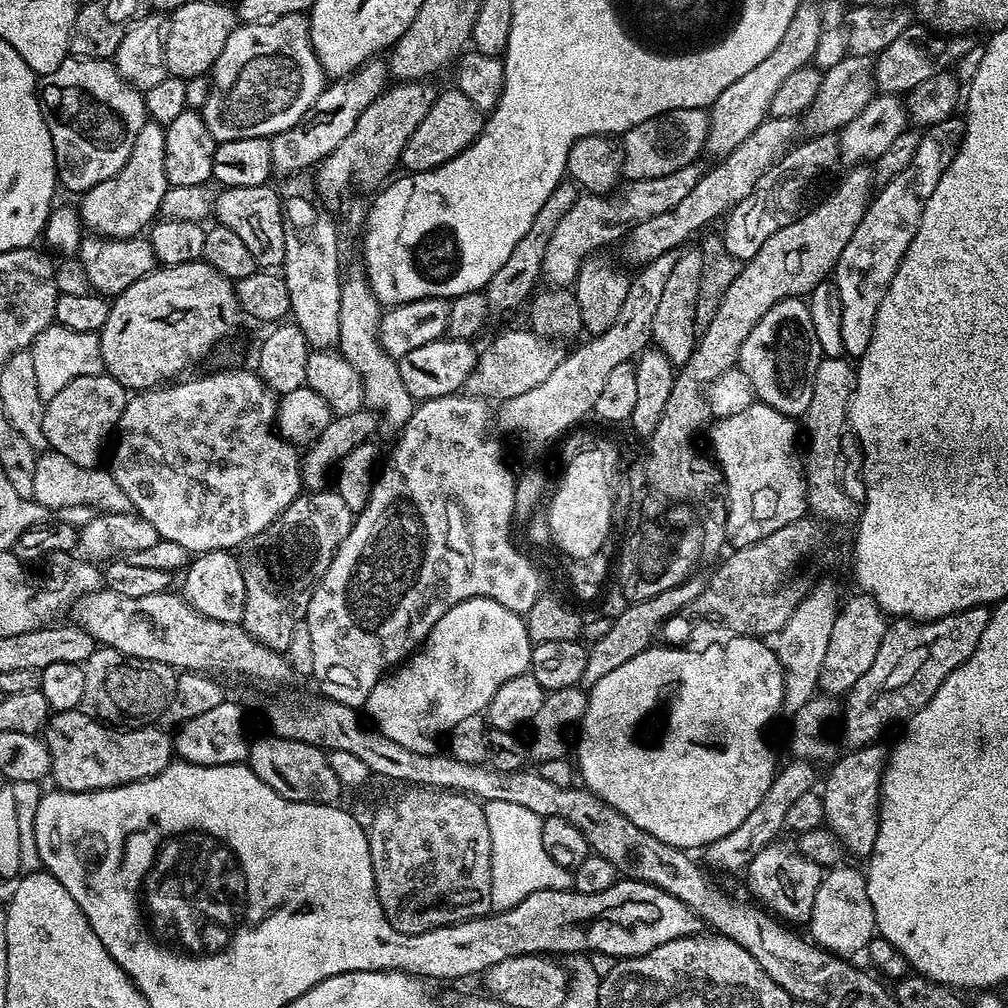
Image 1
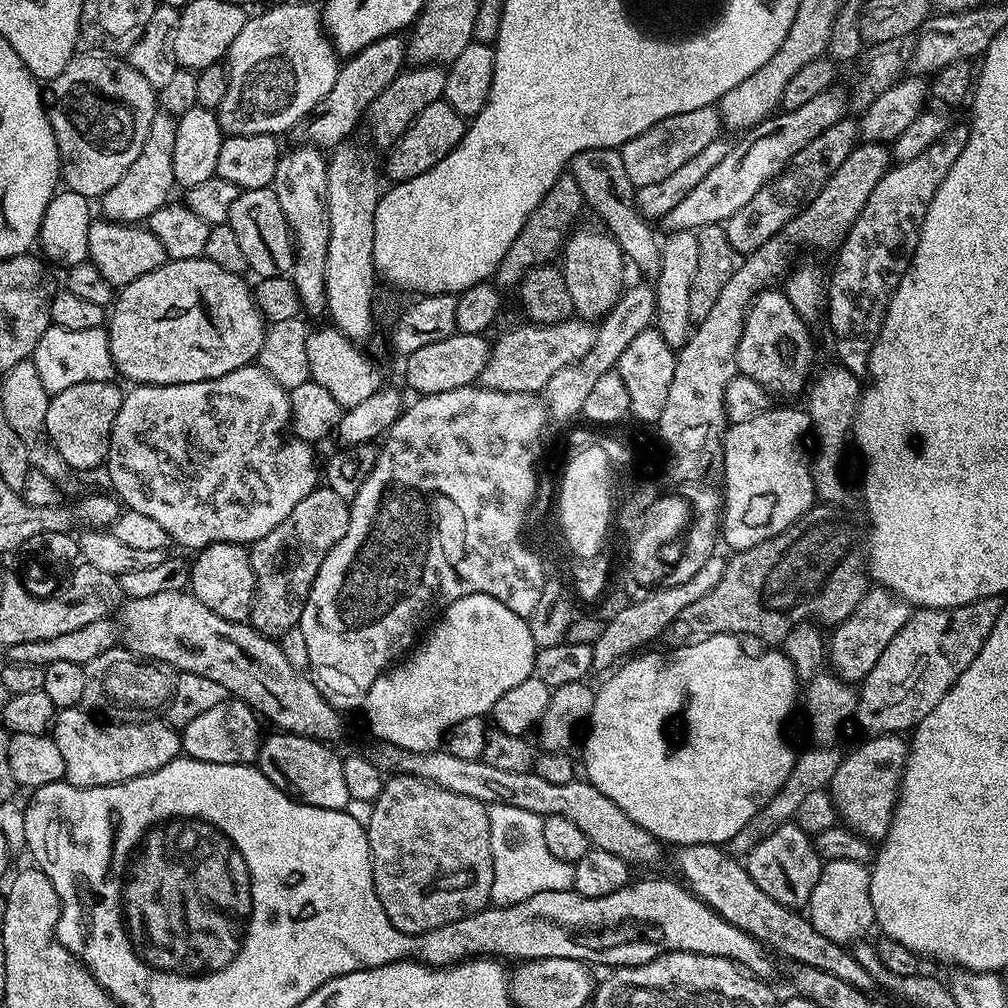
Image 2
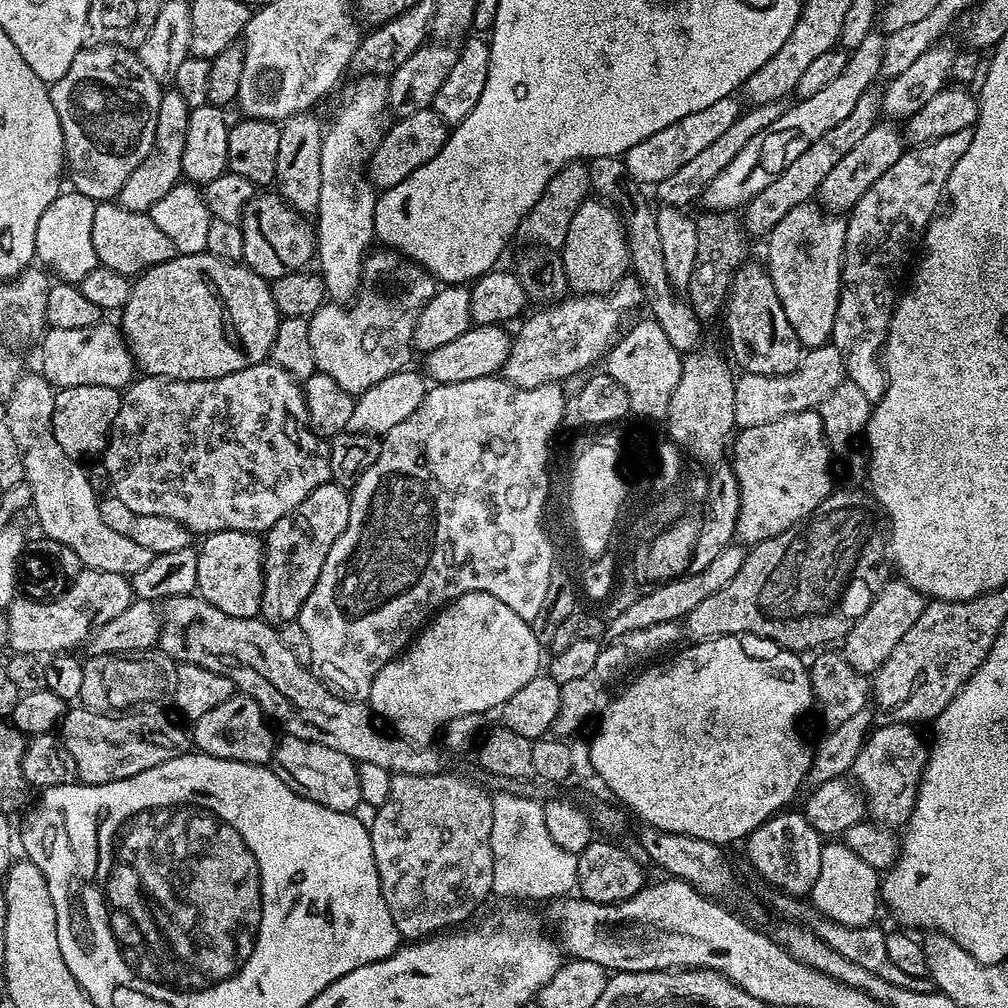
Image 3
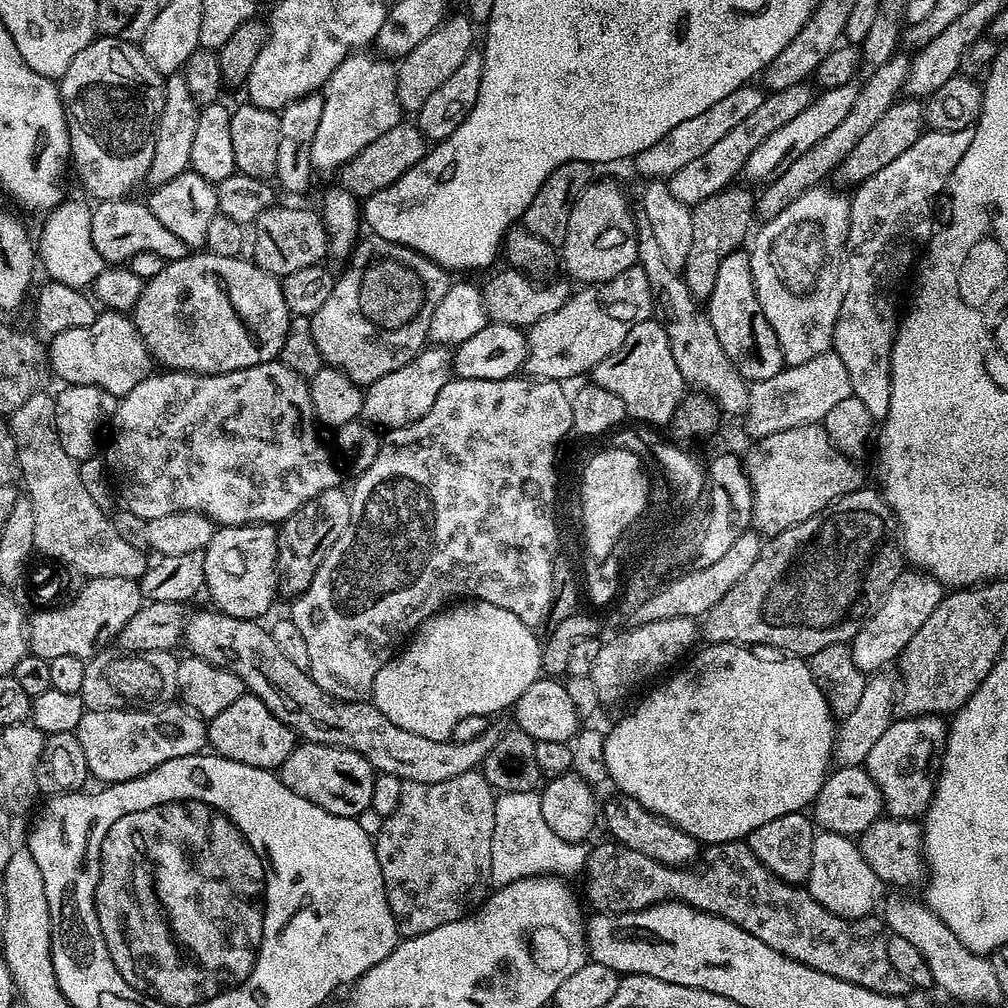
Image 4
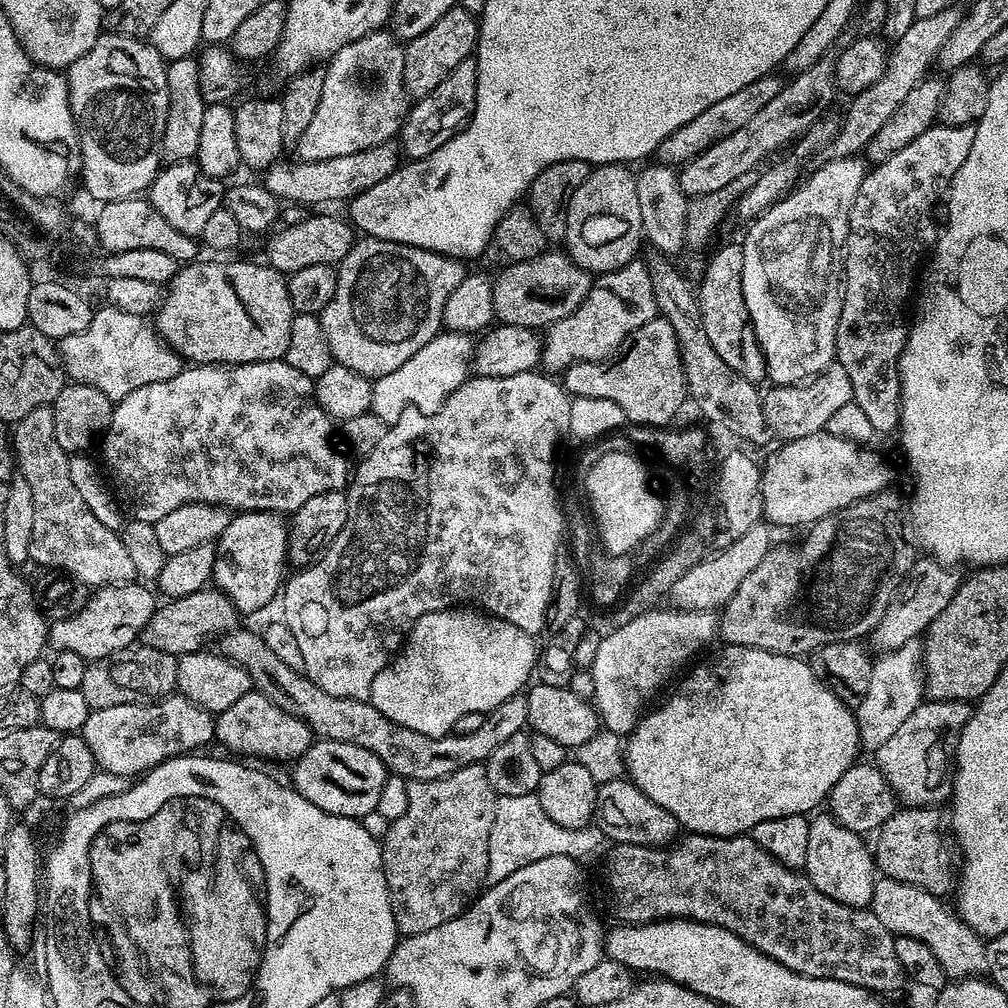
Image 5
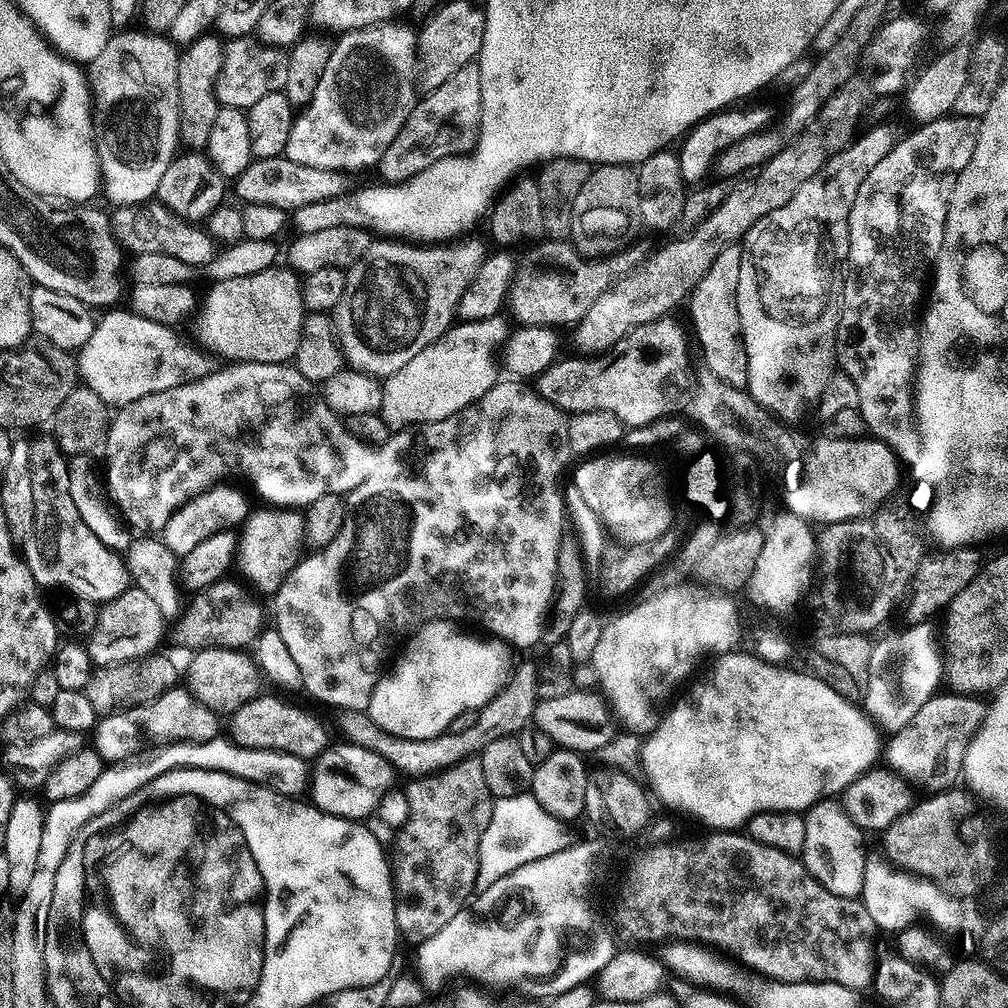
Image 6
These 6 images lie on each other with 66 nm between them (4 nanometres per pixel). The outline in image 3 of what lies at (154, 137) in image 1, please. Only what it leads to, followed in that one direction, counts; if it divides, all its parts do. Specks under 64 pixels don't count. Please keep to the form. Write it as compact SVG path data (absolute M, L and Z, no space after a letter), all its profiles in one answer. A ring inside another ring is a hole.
M164 90L160 93L158 102L158 126L154 146L150 154L134 169L134 174L126 178L118 197L118 203L126 210L146 212L163 198L176 184L182 180L182 149L186 146L186 122L188 121L189 109L182 99L182 94L174 90Z

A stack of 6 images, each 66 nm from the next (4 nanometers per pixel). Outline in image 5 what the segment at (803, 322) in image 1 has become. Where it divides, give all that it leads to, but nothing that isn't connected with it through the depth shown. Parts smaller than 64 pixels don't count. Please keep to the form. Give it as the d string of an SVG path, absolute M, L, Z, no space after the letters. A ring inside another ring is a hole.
M739 243L724 244L709 258L700 288L698 284L698 299L702 310L702 326L706 326L707 337L722 361L742 378L753 382L763 381L766 376L764 355L742 298L742 247Z

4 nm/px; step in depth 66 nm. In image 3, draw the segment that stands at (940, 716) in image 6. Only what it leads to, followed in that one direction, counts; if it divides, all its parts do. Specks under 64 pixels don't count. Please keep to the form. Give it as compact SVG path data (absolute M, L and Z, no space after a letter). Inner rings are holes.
M885 724L873 727L850 771L851 779L860 790L871 823L889 830L907 825L916 801L916 791L928 761L929 745L910 724Z

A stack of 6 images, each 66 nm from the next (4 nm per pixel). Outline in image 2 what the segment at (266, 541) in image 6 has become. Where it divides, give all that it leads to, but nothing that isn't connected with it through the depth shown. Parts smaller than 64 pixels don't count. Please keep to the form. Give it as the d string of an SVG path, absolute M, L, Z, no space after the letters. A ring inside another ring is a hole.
M218 542L195 553L196 561L190 564L190 591L202 602L210 606L214 614L227 620L247 621L252 615L252 603L256 597L256 579L250 566L249 549L243 544Z

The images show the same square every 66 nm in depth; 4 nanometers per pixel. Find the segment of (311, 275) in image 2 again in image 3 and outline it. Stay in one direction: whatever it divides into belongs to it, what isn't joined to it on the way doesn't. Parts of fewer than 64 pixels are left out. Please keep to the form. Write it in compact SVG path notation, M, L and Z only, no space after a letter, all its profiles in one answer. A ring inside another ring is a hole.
M297 112L283 121L278 142L274 186L281 199L301 215L312 216L321 198L321 138L324 124L312 112Z

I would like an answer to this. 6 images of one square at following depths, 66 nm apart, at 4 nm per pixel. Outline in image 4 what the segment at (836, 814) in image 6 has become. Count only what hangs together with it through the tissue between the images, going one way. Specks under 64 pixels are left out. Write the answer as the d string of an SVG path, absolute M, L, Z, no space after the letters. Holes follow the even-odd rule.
M823 830L817 831L812 837L812 861L806 887L808 893L826 910L847 920L873 915L872 907L875 906L876 899L878 904L882 891L874 870L870 870L866 858L862 858L859 843L853 837Z

